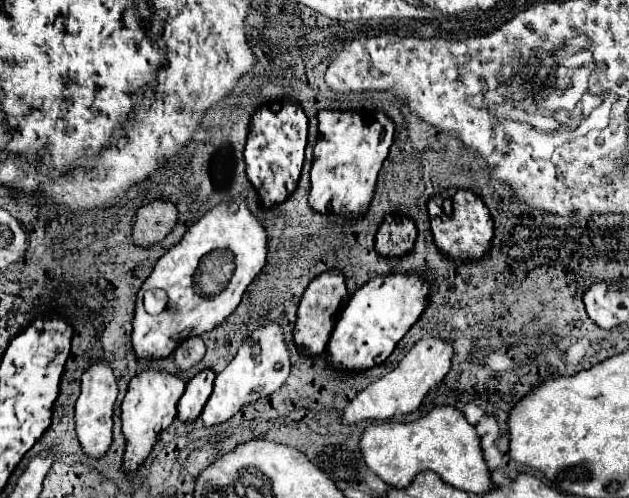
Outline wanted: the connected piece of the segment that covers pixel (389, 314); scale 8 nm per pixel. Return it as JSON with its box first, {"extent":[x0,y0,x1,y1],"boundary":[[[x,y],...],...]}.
{"extent":[328,275,432,371],"boundary":[[[396,275],[374,277],[368,285],[360,287],[342,311],[334,333],[328,343],[328,359],[338,369],[362,371],[384,363],[394,351],[396,343],[408,333],[408,329],[420,319],[422,311],[428,307],[432,293],[432,283],[416,275]]]}

